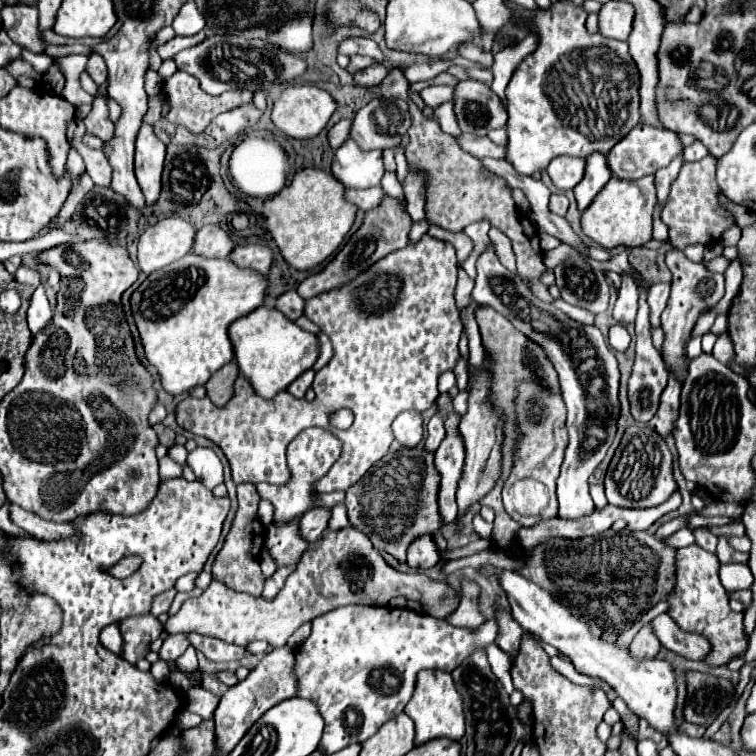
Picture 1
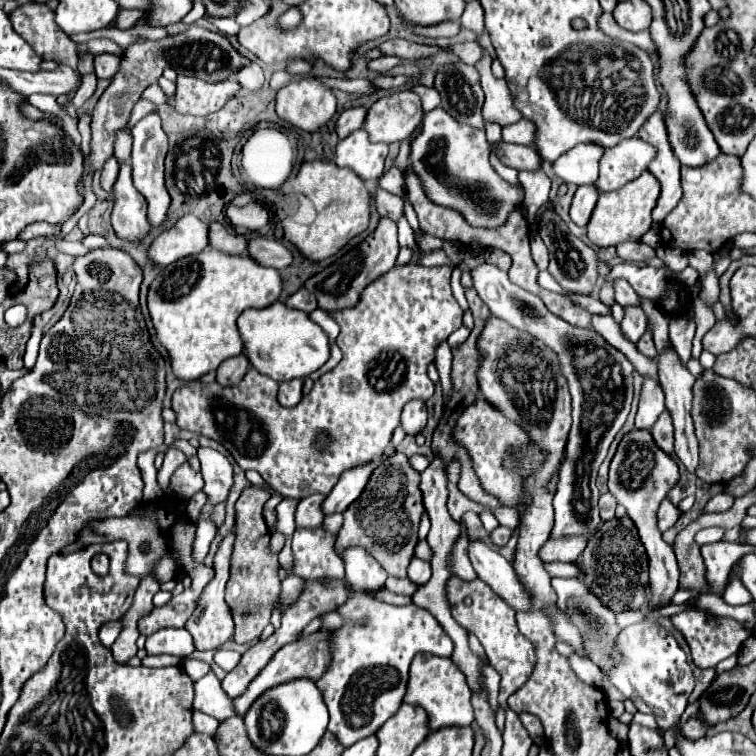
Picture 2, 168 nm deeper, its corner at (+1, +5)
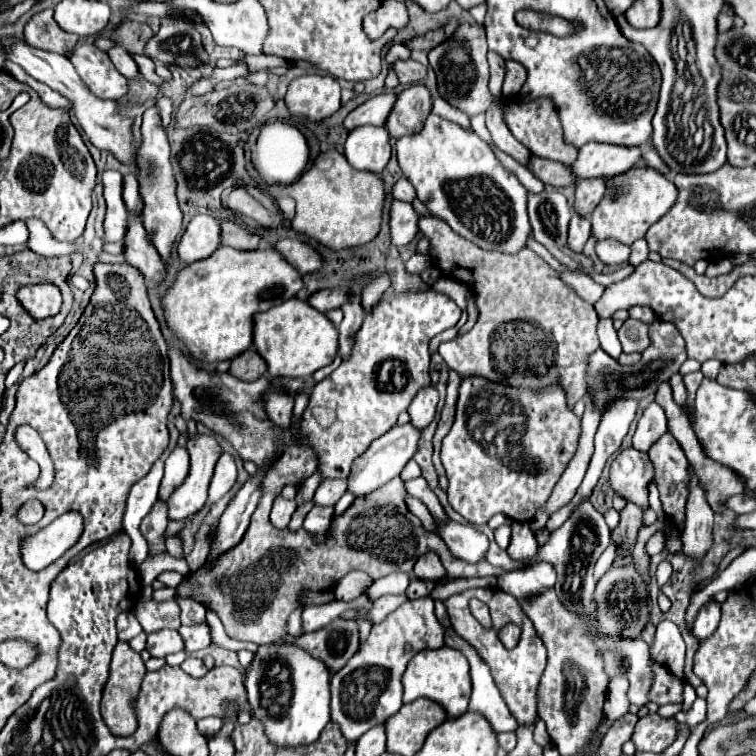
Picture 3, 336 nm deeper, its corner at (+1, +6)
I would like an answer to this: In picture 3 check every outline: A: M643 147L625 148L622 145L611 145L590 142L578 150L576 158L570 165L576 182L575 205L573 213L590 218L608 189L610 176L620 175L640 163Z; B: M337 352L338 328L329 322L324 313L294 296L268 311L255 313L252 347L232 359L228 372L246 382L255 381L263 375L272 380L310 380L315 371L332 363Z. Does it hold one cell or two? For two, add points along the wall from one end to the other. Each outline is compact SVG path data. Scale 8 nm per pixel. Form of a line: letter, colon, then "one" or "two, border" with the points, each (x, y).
A: two, border (609, 176), (592, 176), (575, 180)
B: two, border (253, 345), (253, 348), (266, 365), (266, 374)

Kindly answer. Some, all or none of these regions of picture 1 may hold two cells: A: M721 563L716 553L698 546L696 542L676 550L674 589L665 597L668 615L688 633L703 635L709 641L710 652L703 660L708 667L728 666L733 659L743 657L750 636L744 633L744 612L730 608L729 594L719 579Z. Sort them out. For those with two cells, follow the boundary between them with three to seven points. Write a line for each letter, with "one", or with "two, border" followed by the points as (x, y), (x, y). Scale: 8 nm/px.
A: one

